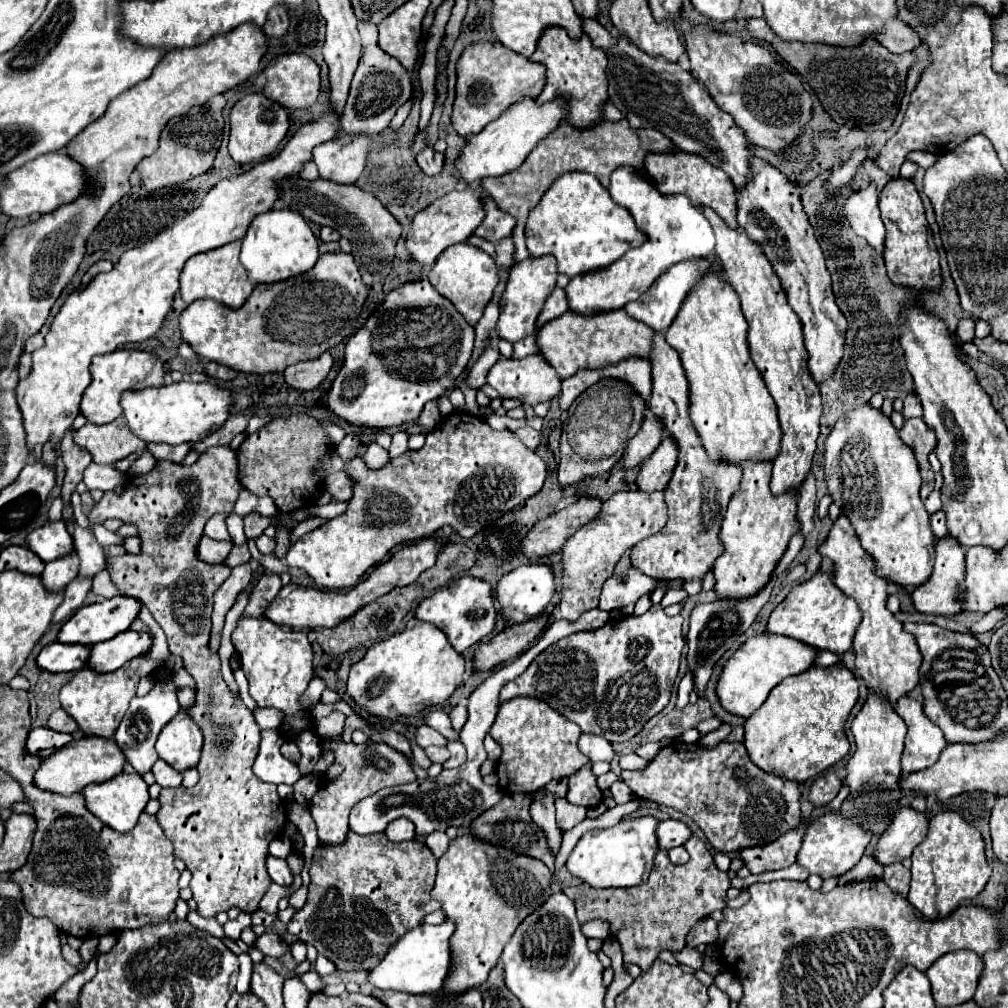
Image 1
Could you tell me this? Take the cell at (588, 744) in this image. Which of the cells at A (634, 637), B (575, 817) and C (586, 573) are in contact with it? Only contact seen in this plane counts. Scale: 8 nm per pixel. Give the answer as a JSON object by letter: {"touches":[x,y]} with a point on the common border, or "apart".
{"A":{"touches":[598,734]},"B":"apart","C":"apart"}

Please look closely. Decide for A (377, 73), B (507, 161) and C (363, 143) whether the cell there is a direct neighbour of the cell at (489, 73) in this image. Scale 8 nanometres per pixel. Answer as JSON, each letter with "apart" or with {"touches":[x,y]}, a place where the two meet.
{"A":"apart","B":{"touches":[501,115]},"C":"apart"}

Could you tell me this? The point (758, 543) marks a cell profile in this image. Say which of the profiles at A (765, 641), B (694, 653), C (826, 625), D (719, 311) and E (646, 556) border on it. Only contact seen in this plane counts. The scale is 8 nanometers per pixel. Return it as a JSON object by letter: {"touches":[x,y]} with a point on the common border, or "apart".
{"A":"apart","B":{"touches":[767,581]},"C":"apart","D":{"touches":[756,460]},"E":{"touches":[724,516]}}

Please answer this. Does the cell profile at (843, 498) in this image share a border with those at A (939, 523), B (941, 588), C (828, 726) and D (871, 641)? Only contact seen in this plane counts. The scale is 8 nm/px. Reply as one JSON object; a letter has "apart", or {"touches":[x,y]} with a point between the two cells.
{"A":{"touches":[931,527]},"B":{"touches":[931,571]},"C":"apart","D":{"touches":[865,550]}}

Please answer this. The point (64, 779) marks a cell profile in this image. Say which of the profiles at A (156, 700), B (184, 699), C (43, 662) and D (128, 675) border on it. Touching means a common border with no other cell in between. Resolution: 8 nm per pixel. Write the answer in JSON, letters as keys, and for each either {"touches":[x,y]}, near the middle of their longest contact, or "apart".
{"A":{"touches":[119,749]},"B":"apart","C":"apart","D":{"touches":[96,736]}}

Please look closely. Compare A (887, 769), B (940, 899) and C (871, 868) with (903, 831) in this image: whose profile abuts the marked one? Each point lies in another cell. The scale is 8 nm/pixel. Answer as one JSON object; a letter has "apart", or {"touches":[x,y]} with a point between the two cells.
{"A":{"touches":[886,827]},"B":{"touches":[922,840]},"C":{"touches":[877,860]}}

